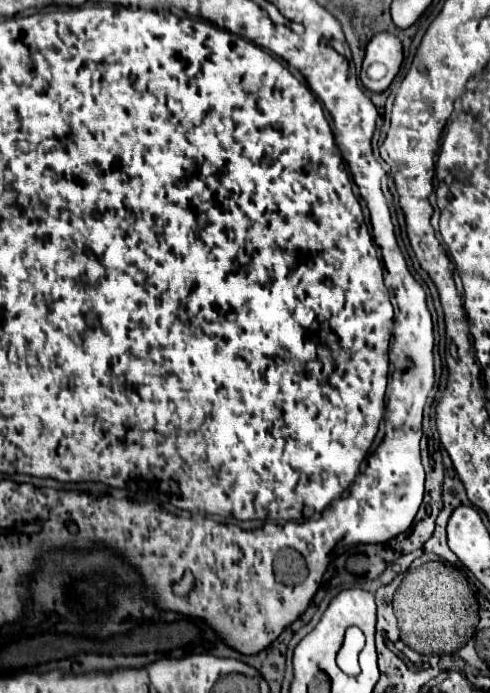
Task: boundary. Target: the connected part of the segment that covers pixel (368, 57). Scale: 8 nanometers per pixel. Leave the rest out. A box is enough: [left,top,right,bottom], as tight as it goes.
[359,32,403,92]

